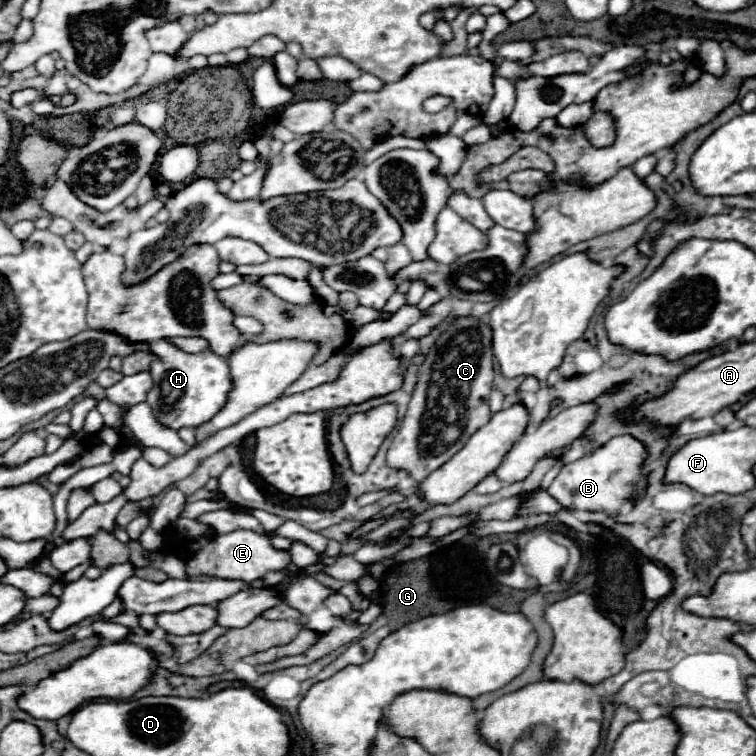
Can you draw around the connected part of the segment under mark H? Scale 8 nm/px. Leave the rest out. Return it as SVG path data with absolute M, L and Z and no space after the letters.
M164 339L150 345L150 351L160 359L152 363L150 375L154 379L154 389L148 393L148 405L154 411L154 417L168 429L182 427L200 427L206 423L224 403L228 403L228 391L232 391L232 377L224 357L218 357L212 351L188 355Z

